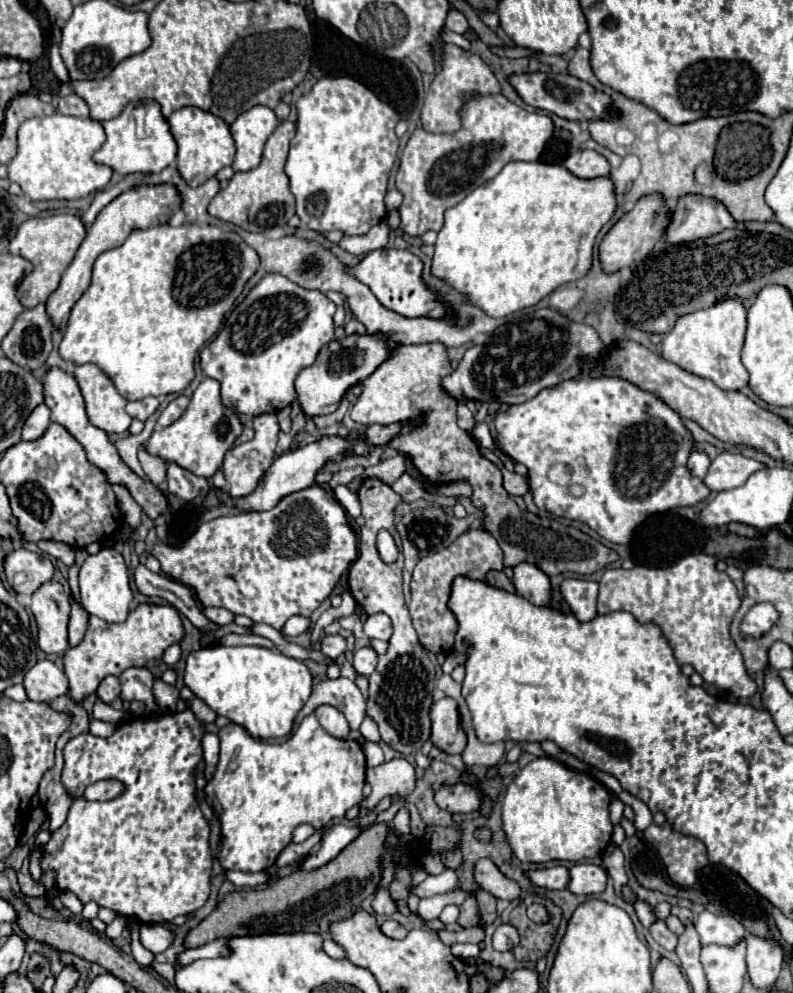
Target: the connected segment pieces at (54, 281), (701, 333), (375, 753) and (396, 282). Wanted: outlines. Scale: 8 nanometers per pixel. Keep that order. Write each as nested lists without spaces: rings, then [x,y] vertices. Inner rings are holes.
[[[57,214],[49,218],[29,218],[19,226],[15,238],[9,244],[9,252],[33,264],[33,270],[17,286],[17,298],[23,304],[23,308],[35,308],[37,304],[47,302],[49,294],[59,286],[65,268],[75,258],[75,252],[81,246],[83,238],[85,238],[85,226],[81,218],[71,214]]]
[[[735,298],[731,300],[723,300],[719,304],[713,304],[711,308],[703,308],[697,312],[691,312],[687,316],[681,316],[675,322],[675,328],[663,336],[663,358],[677,364],[679,368],[701,376],[701,378],[709,378],[713,380],[721,390],[741,390],[743,386],[747,386],[747,370],[741,362],[741,348],[743,348],[743,340],[745,340],[745,328],[747,328],[747,310],[743,308],[743,304]]]
[[[363,742],[363,754],[367,758],[367,768],[375,768],[375,766],[385,762],[383,760],[383,750],[373,742]]]
[[[395,248],[373,250],[353,268],[347,266],[347,272],[351,276],[355,276],[357,280],[365,282],[385,308],[399,312],[401,316],[407,316],[407,318],[443,316],[447,312],[447,308],[445,308],[445,304],[439,304],[437,296],[423,284],[421,270],[423,270],[423,262],[415,254],[411,254],[409,250],[395,250]]]

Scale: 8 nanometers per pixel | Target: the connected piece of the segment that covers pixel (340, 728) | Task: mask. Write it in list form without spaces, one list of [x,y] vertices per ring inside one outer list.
[[[319,706],[315,710],[315,716],[319,720],[319,724],[323,726],[323,730],[335,738],[347,738],[349,734],[349,724],[345,720],[345,716],[331,706]]]

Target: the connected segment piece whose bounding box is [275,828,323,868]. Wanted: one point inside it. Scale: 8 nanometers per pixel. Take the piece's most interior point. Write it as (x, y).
(294, 853)

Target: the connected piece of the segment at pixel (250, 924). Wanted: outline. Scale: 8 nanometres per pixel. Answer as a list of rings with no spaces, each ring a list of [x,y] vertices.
[[[375,824],[353,840],[335,860],[317,870],[293,872],[263,890],[229,892],[205,920],[187,932],[183,946],[197,948],[217,938],[259,934],[319,932],[321,936],[329,936],[331,922],[351,918],[359,910],[361,902],[373,896],[381,876],[379,860],[383,856],[385,834],[387,826]]]

